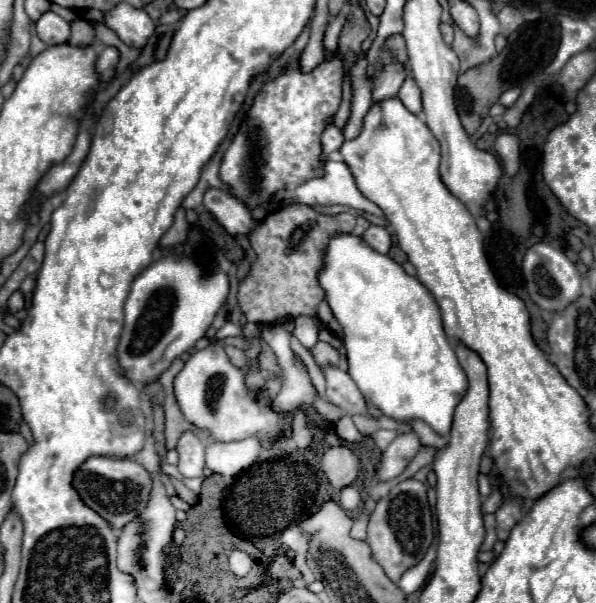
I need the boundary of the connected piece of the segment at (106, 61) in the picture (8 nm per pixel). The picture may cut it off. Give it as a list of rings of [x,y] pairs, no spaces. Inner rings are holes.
[[[104,47],[100,51],[98,61],[96,61],[96,71],[100,73],[100,77],[102,77],[104,83],[112,77],[116,63],[118,63],[118,49],[116,47]]]

